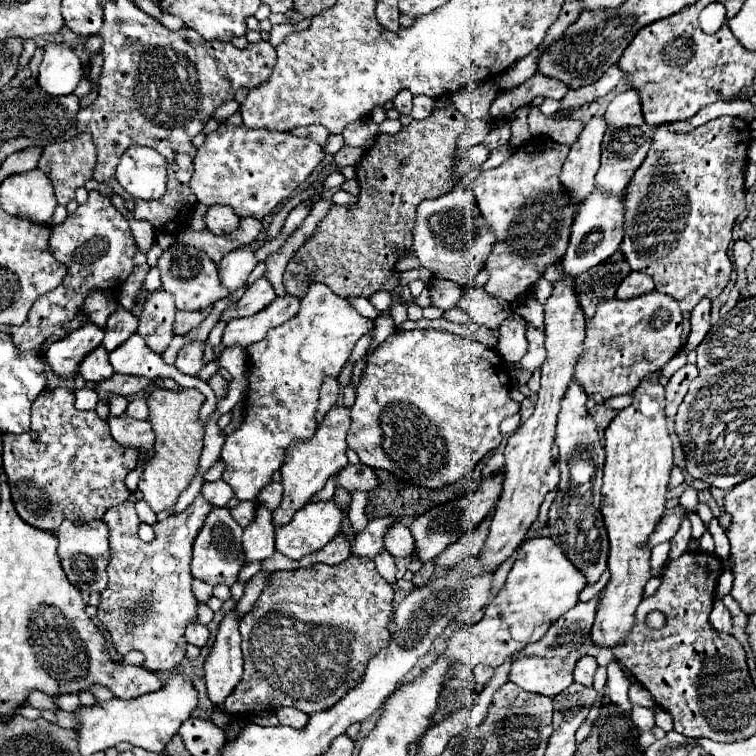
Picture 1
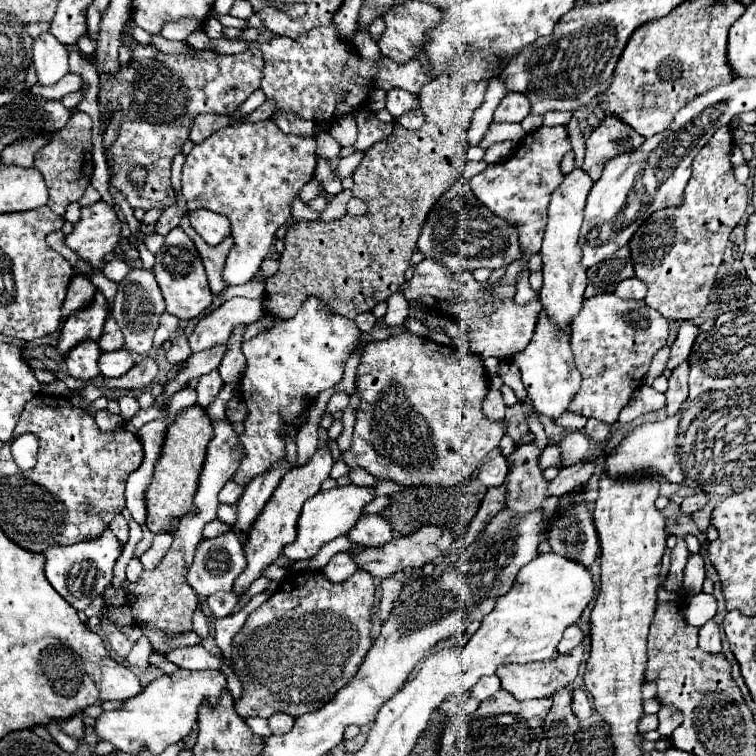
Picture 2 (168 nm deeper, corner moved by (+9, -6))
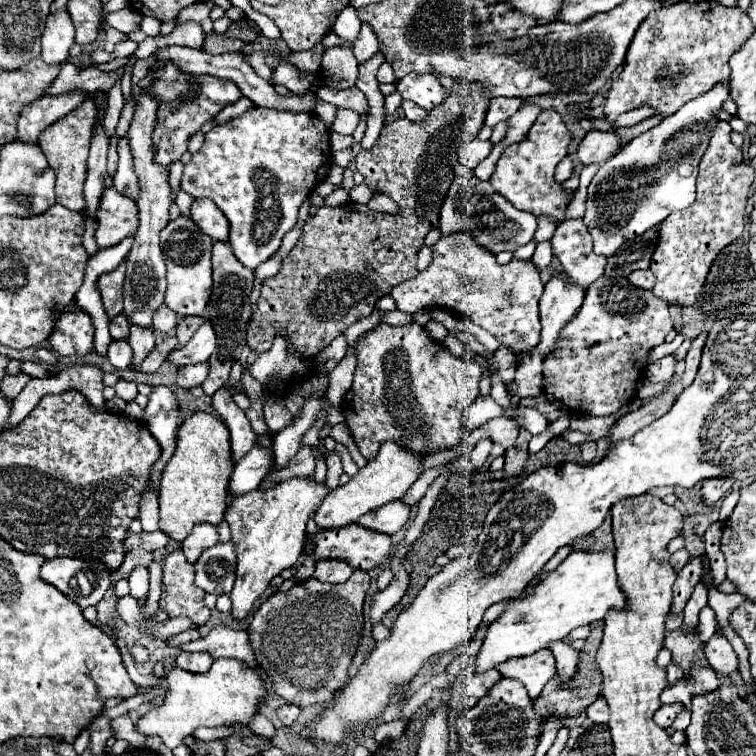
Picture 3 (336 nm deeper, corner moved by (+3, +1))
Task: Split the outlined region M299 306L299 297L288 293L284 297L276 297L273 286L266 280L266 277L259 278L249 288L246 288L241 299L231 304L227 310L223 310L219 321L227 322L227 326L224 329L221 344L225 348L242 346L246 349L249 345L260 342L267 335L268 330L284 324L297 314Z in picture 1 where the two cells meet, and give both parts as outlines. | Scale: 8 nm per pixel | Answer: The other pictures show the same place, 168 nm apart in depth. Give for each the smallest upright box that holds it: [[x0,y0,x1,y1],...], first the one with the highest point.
[[219,277,275,323],[221,293,299,349]]

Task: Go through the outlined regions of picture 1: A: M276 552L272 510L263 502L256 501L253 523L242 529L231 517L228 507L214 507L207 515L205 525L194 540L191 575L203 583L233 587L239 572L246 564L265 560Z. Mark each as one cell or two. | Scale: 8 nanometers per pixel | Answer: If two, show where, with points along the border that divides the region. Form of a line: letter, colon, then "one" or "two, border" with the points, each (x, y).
A: two, border (243, 529), (241, 542), (248, 562)

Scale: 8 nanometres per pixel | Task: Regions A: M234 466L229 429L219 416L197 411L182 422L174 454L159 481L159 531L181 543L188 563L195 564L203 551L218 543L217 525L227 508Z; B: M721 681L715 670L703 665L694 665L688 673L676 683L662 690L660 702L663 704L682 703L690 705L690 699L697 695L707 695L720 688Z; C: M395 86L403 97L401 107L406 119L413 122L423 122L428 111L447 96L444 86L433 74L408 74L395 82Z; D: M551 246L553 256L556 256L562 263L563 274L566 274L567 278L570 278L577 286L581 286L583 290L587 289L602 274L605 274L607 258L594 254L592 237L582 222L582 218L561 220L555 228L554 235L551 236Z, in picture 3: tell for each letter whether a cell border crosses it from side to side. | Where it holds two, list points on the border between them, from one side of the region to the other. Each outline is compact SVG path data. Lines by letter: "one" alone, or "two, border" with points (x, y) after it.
A: two, border (216, 526), (209, 522), (199, 523), (181, 543)
B: one
C: two, border (403, 100), (409, 99), (427, 111)
D: one

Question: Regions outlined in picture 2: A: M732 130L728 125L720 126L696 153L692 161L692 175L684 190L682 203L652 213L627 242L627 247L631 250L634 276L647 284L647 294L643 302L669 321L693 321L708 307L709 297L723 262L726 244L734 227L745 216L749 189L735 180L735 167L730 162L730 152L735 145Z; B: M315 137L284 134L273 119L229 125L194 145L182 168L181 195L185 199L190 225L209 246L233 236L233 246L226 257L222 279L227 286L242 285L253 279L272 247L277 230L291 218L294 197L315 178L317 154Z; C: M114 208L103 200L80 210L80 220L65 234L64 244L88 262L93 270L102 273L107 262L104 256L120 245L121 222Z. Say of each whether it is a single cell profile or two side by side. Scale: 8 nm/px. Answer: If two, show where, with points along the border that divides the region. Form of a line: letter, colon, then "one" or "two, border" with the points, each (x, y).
A: one
B: two, border (189, 211), (196, 208), (204, 208), (222, 214), (229, 222), (231, 234)
C: one

